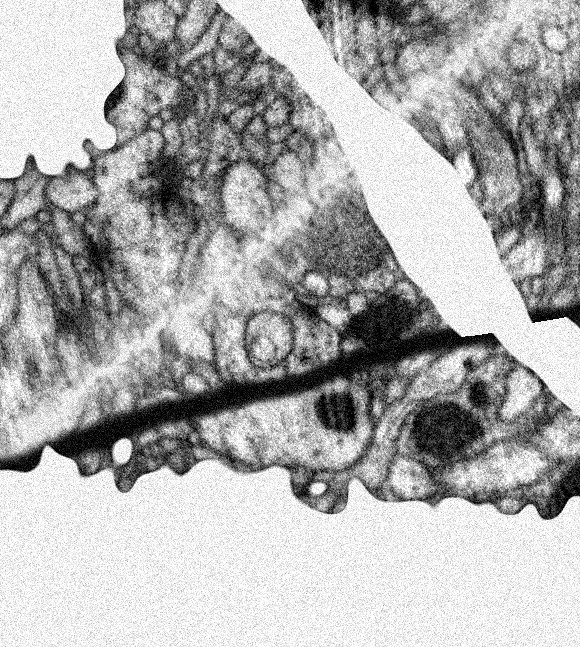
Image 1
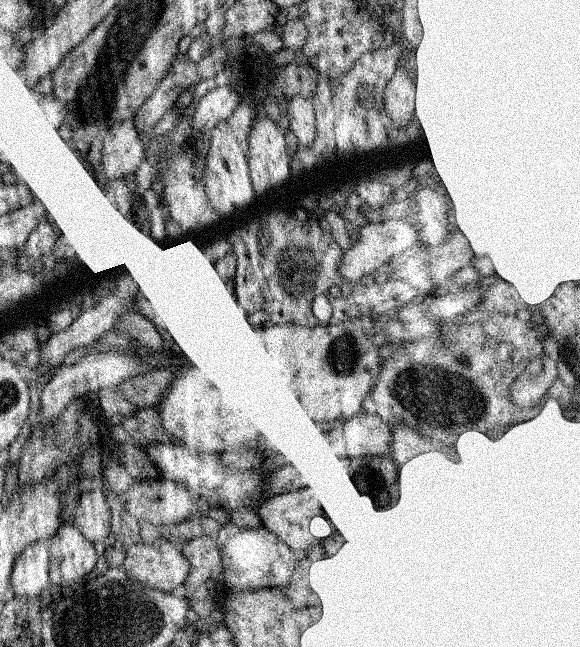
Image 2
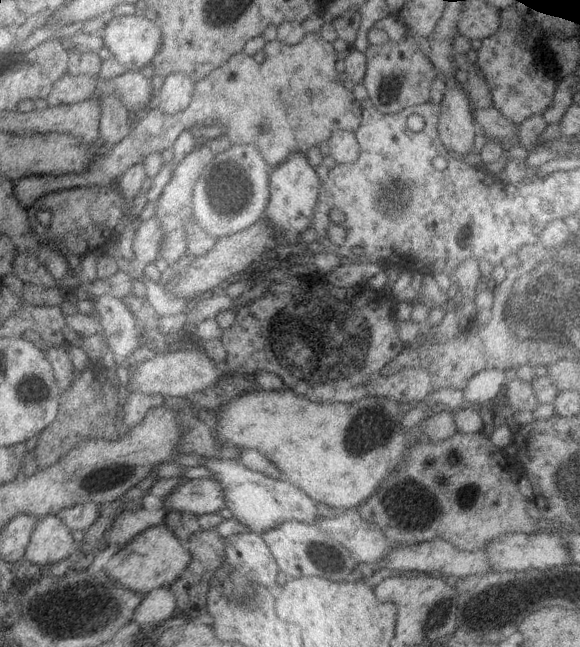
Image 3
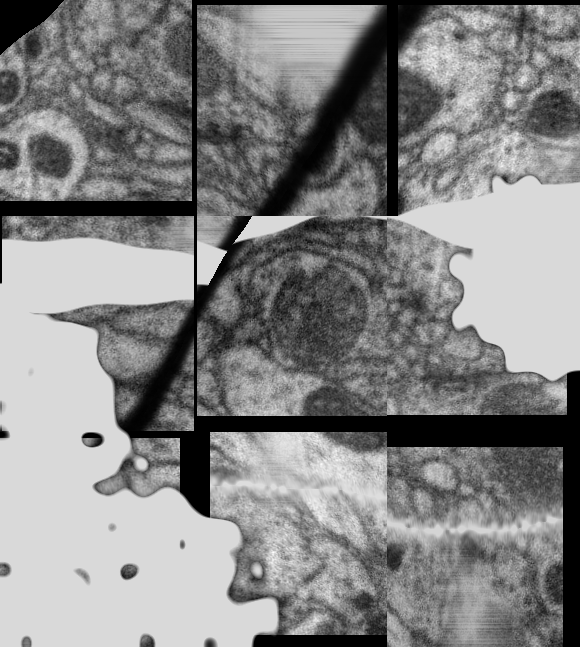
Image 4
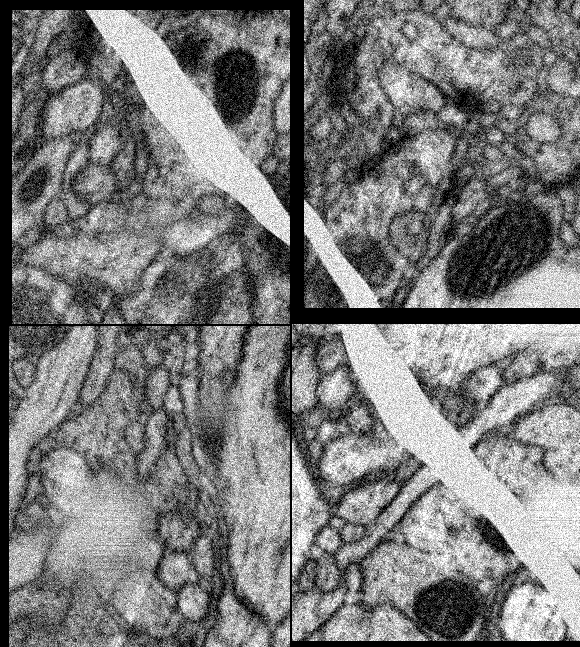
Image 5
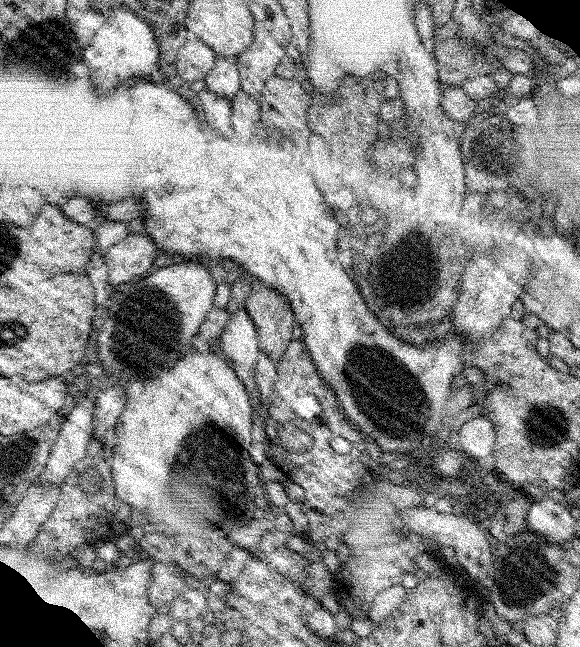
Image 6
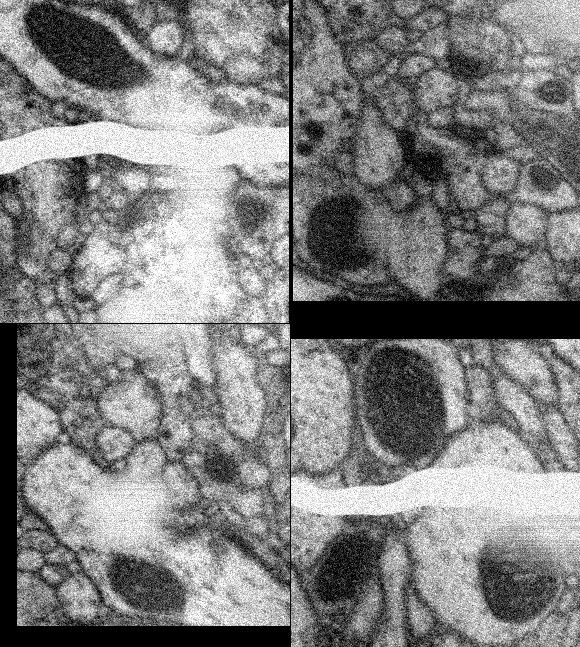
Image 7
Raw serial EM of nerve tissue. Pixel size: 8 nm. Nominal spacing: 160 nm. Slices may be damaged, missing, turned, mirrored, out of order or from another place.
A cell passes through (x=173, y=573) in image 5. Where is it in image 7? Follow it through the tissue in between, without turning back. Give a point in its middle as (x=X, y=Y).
(x=145, y=459)

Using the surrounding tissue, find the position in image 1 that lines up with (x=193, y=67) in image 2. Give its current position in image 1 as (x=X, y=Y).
(x=165, y=142)

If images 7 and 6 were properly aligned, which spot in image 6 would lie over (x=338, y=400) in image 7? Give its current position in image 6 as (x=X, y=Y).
(x=77, y=327)

